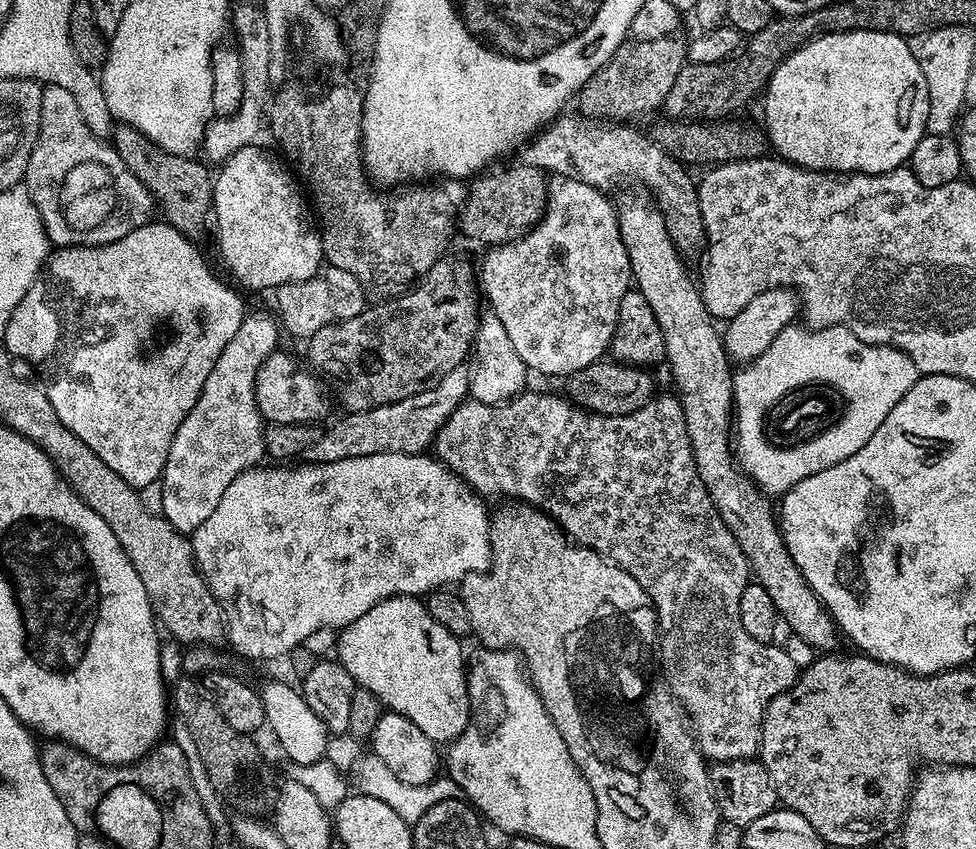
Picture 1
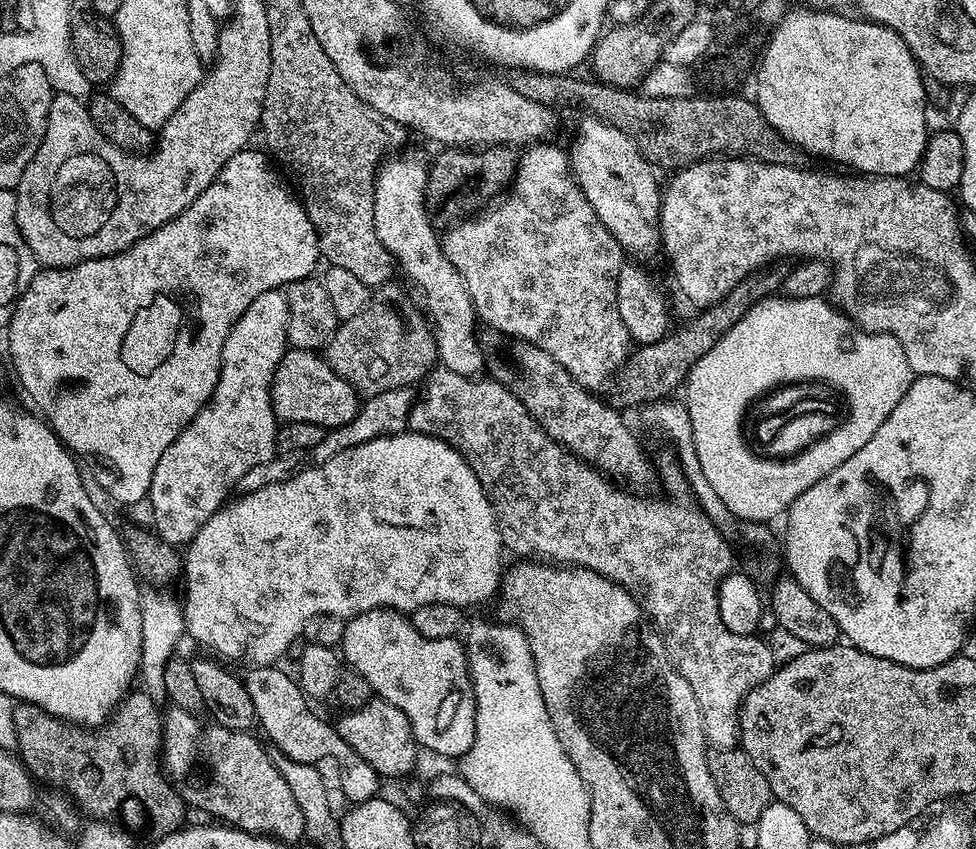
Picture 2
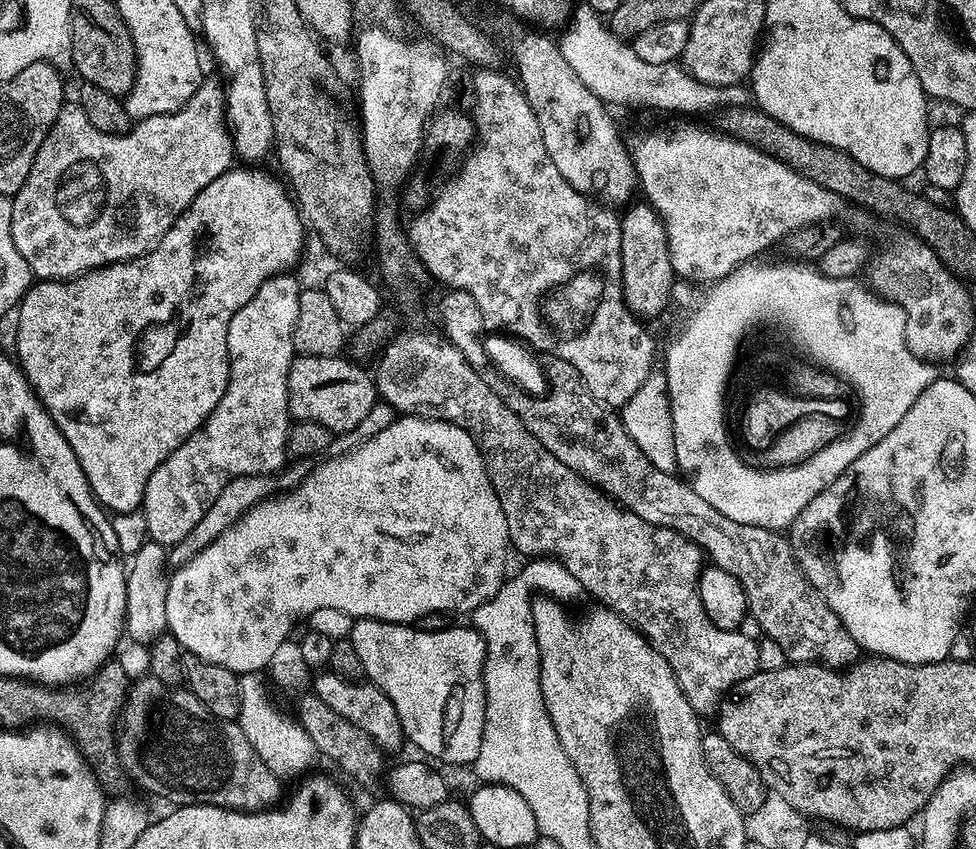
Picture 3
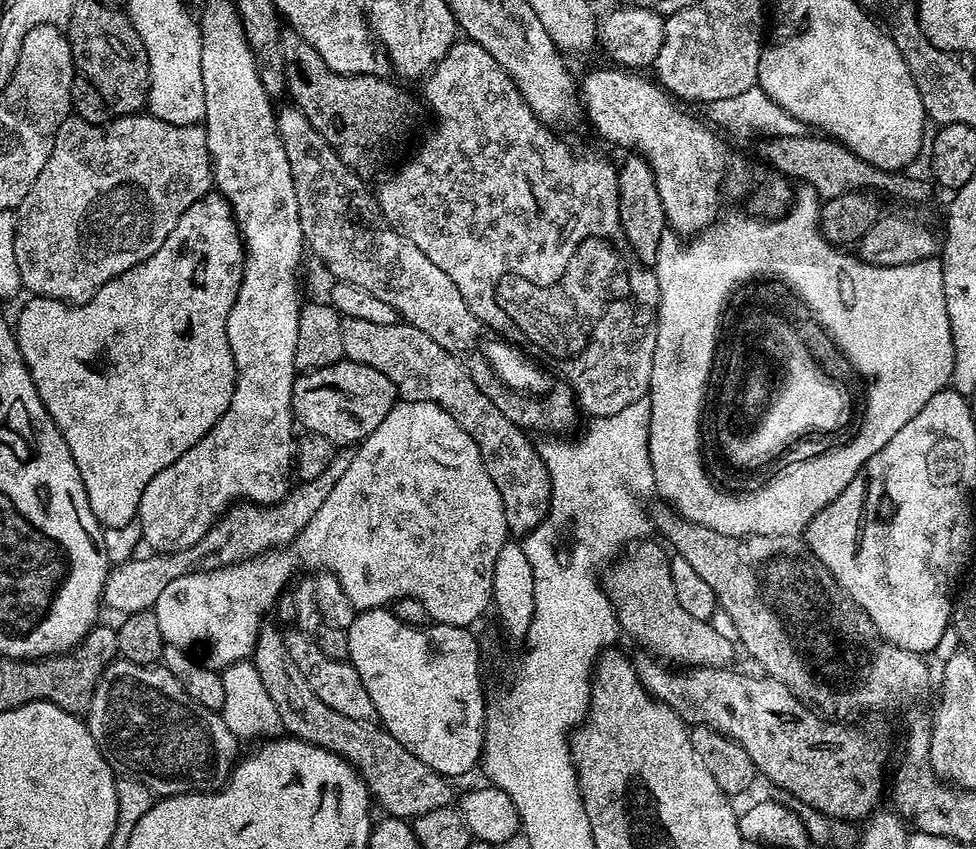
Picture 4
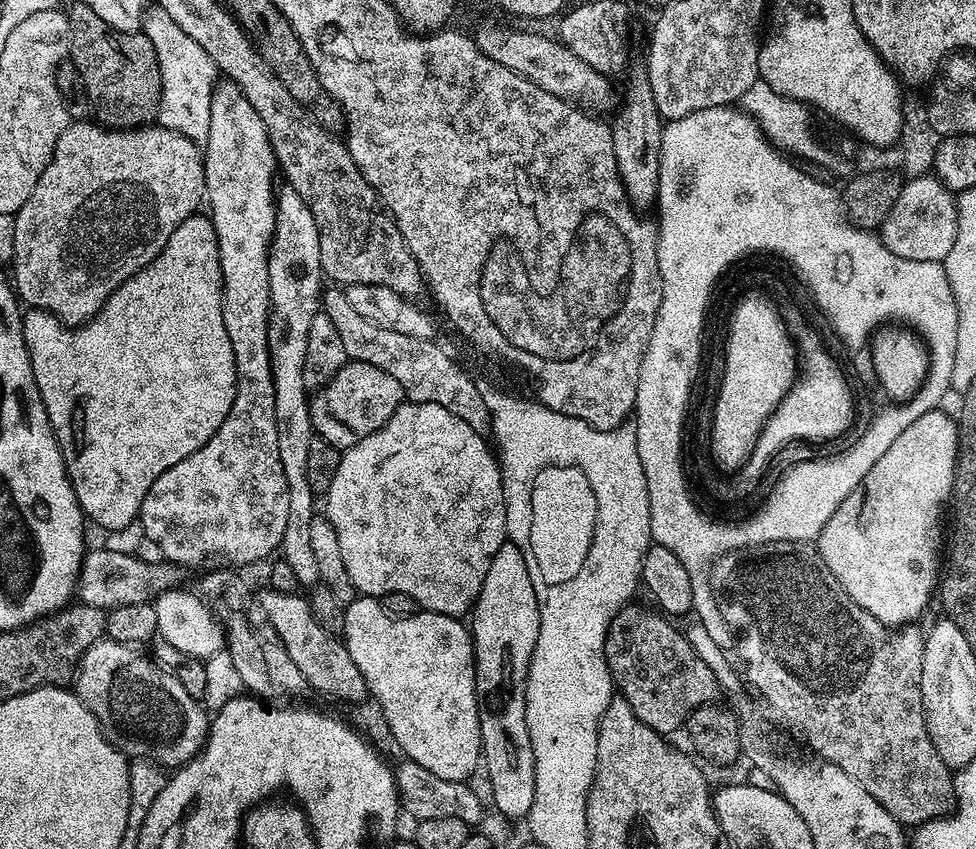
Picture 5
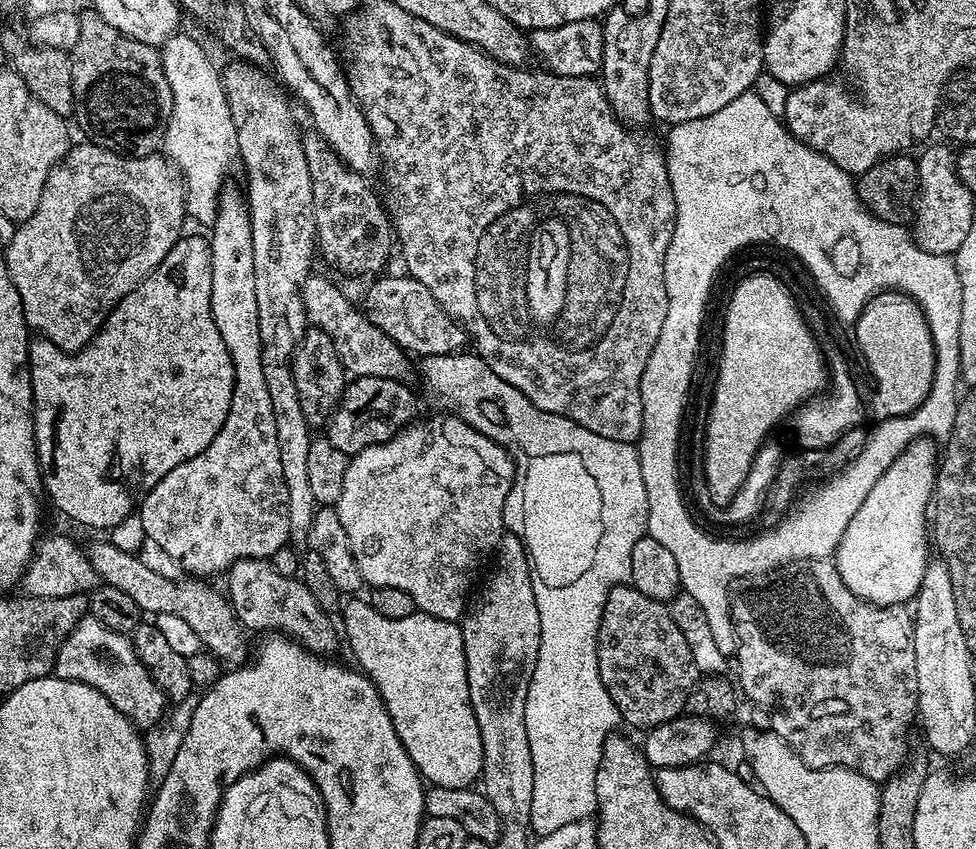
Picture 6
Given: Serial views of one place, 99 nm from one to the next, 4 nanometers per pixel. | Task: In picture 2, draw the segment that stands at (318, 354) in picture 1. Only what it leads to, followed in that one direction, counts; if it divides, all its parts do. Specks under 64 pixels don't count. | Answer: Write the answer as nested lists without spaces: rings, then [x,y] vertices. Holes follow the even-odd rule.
[[[396,282],[379,285],[375,289],[374,299],[362,310],[362,314],[354,314],[354,318],[343,321],[336,333],[330,338],[328,347],[322,355],[330,367],[350,386],[356,389],[361,397],[367,398],[381,394],[386,390],[407,389],[410,384],[419,385],[433,368],[437,367],[436,338],[421,309],[408,304],[400,304],[404,300],[404,292]]]

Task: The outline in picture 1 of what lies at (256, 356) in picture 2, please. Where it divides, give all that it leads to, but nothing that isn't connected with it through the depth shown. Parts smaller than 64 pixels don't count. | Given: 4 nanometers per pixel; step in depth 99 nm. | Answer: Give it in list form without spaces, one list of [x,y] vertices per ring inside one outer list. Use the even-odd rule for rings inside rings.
[[[252,311],[245,315],[242,326],[238,326],[234,338],[230,338],[230,342],[226,342],[226,350],[222,350],[222,354],[218,354],[218,362],[214,362],[214,370],[210,370],[210,378],[206,378],[206,386],[202,386],[202,394],[198,394],[198,402],[194,402],[194,410],[190,410],[190,414],[186,414],[182,426],[178,426],[178,430],[174,434],[174,442],[170,442],[170,454],[166,458],[164,472],[161,474],[158,483],[162,486],[162,515],[165,520],[170,522],[170,526],[174,526],[174,530],[185,534],[196,532],[198,526],[202,526],[202,522],[206,522],[206,518],[210,518],[210,513],[214,510],[214,506],[218,506],[218,501],[222,499],[222,494],[226,494],[226,486],[230,486],[230,482],[234,482],[234,478],[238,478],[238,474],[242,474],[248,468],[257,467],[263,461],[260,459],[265,459],[264,430],[266,421],[258,410],[254,386],[256,385],[258,370],[262,366],[262,362],[266,360],[270,353],[277,351],[278,348],[278,344],[276,344],[276,328],[278,332],[278,324],[271,315],[269,316],[264,312]]]

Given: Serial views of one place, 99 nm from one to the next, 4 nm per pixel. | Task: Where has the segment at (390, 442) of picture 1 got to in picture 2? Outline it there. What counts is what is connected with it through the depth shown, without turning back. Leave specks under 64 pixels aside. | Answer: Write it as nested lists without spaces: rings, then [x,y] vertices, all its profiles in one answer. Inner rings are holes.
[[[405,388],[398,390],[386,390],[381,394],[367,397],[362,403],[358,414],[350,422],[334,429],[329,429],[318,445],[309,448],[306,452],[285,452],[277,454],[271,460],[261,462],[258,466],[246,470],[242,478],[238,478],[235,486],[237,493],[243,494],[262,490],[262,486],[274,486],[274,482],[286,482],[291,476],[297,476],[299,472],[314,465],[321,465],[329,461],[334,454],[351,446],[361,445],[362,442],[373,441],[374,438],[396,436],[407,429],[408,412],[414,403],[414,396]]]

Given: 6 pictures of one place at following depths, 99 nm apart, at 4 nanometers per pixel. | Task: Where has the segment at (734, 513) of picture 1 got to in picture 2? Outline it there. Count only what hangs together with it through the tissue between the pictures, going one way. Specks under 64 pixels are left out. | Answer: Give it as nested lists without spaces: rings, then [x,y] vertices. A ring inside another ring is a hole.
[[[585,115],[576,128],[576,137],[570,148],[570,167],[576,177],[576,185],[582,190],[586,202],[602,218],[602,226],[614,234],[620,249],[629,257],[645,262],[655,252],[661,251],[660,242],[660,197],[661,181],[656,181],[657,169],[622,134],[597,116]]]

